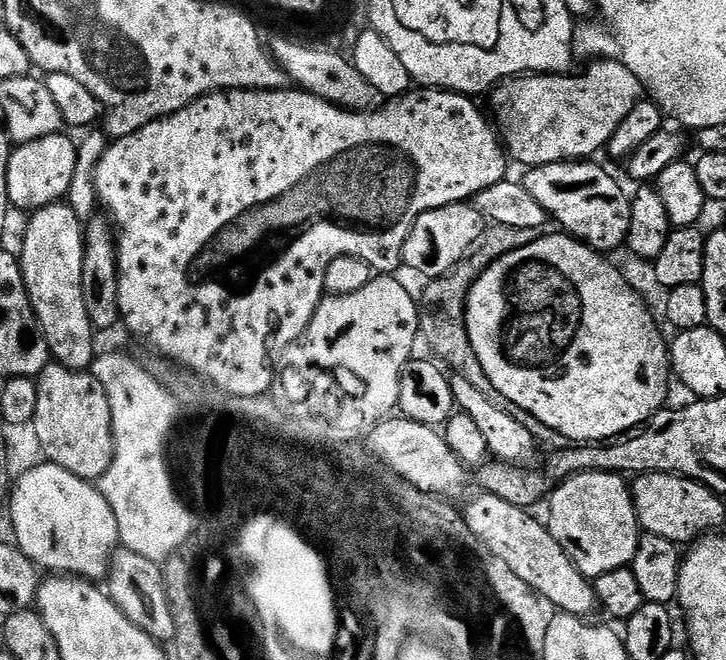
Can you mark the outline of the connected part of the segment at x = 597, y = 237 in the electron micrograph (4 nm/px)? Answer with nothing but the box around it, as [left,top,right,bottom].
[522,159,632,254]

